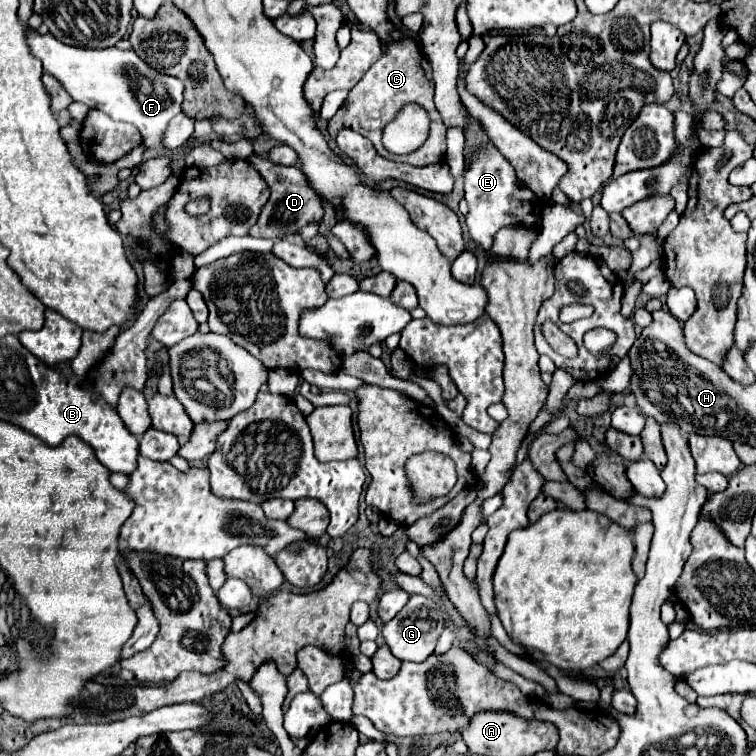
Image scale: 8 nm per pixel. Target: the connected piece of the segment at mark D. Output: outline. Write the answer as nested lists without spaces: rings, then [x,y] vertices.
[[[252,155],[248,161],[264,177],[264,181],[270,185],[270,191],[272,191],[268,203],[264,205],[264,211],[260,213],[256,225],[250,231],[252,237],[268,237],[268,239],[290,237],[290,235],[296,235],[300,231],[300,227],[322,219],[322,215],[324,215],[322,199],[308,185],[308,179],[304,177],[304,173],[298,173],[298,167],[282,167],[282,165],[270,163],[258,155]]]

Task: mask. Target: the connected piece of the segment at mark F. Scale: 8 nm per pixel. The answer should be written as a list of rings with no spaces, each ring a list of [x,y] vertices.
[[[28,29],[26,33],[32,55],[42,61],[46,73],[64,85],[74,101],[84,103],[90,109],[104,111],[114,121],[132,123],[138,127],[148,149],[160,147],[158,139],[162,137],[164,127],[182,111],[184,83],[178,77],[154,71],[132,49],[120,51],[116,47],[108,47],[104,51],[84,51],[60,43],[50,33],[38,35],[34,29]]]

